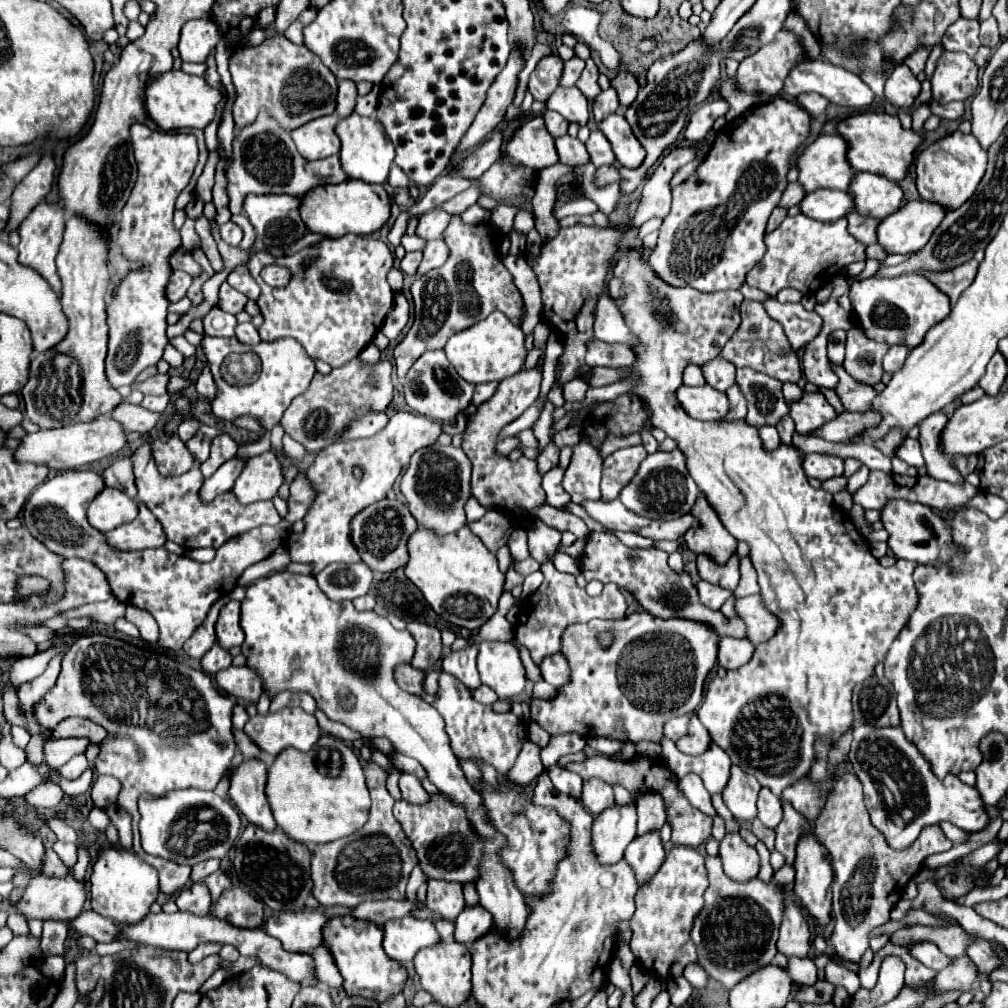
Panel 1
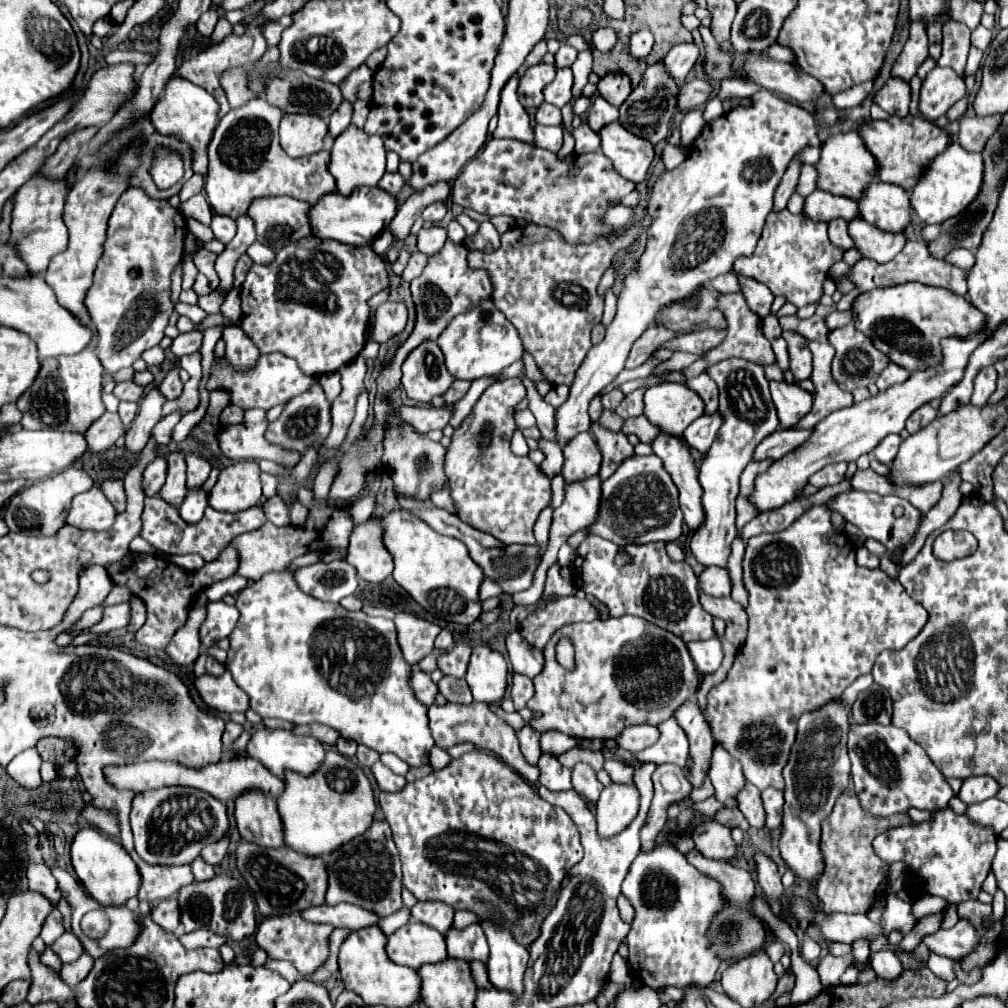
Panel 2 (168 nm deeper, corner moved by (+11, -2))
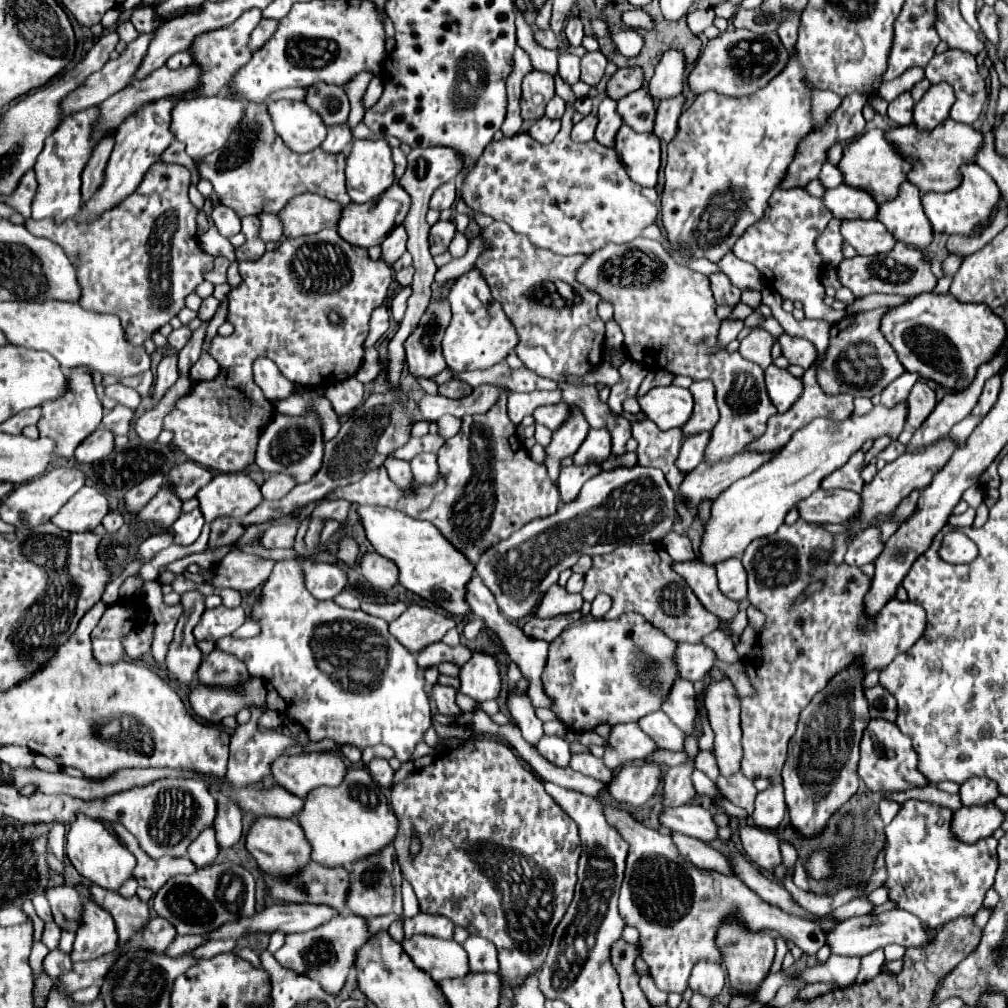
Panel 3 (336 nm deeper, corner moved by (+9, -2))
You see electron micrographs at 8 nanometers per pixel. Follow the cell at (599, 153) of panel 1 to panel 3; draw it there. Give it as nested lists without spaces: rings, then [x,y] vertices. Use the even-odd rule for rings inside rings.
[[[586,115],[582,121],[578,121],[572,129],[572,139],[574,141],[590,141],[594,139],[594,129],[596,129],[598,117],[596,115]]]

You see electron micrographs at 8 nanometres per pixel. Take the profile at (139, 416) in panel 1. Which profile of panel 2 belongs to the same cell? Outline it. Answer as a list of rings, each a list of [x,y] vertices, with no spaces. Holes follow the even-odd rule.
[[[106,411],[98,421],[90,425],[90,429],[84,435],[90,451],[106,451],[124,433],[126,433],[126,427],[124,423],[120,423],[120,415]]]

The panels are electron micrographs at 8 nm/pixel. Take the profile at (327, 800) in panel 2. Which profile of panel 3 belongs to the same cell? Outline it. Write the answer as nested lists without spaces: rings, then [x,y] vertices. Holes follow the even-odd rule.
[[[350,769],[340,787],[320,787],[312,791],[298,819],[312,845],[312,859],[324,867],[346,867],[358,859],[376,855],[392,845],[398,835],[398,817],[392,813],[382,787],[378,787],[364,769]]]

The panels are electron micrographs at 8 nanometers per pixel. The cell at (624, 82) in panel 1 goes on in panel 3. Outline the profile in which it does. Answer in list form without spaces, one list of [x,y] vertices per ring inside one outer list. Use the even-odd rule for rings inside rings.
[[[626,67],[618,69],[612,79],[608,81],[608,97],[622,99],[632,91],[638,91],[644,85],[644,71],[642,67]]]

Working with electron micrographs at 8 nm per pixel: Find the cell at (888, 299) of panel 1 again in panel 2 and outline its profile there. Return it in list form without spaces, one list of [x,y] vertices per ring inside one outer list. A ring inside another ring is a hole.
[[[904,283],[860,293],[852,305],[856,329],[872,339],[894,363],[908,371],[932,367],[940,361],[940,341],[952,335],[968,335],[984,327],[984,315],[964,297],[942,287]]]

